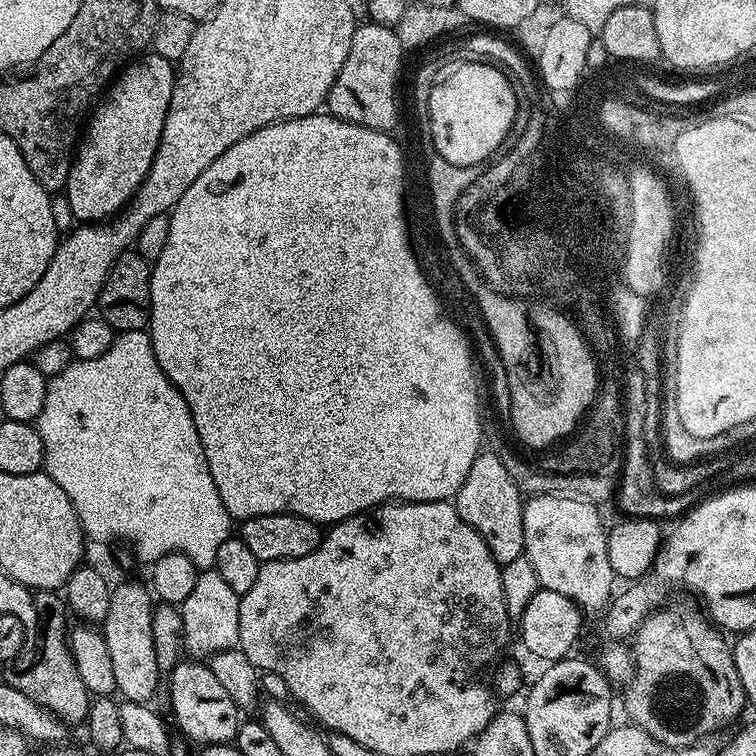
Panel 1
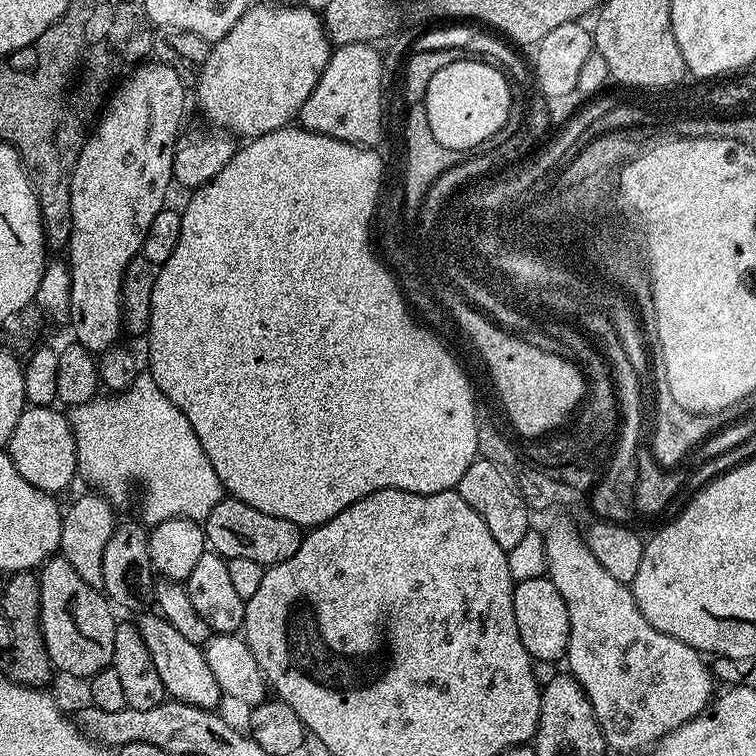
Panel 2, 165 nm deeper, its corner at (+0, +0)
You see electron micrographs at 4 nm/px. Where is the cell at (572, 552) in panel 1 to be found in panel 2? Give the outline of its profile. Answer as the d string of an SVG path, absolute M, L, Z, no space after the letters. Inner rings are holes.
M556 524L552 529L547 529L544 532L544 541L546 542L546 562L548 563L546 575L549 580L554 582L554 586L558 586L558 594L562 594L562 602L566 602L566 610L570 614L570 638L568 639L568 651L566 653L567 671L579 682L582 690L590 698L590 706L594 706L594 714L600 723L605 745L611 751L613 748L616 752L645 751L644 753L647 753L663 736L669 736L675 728L681 728L682 725L693 720L711 705L714 699L714 691L712 692L714 677L711 667L706 663L705 657L701 653L695 652L693 648L682 642L678 642L678 638L670 638L666 634L662 634L662 630L654 630L654 626L650 626L650 622L646 622L642 610L638 610L636 599L632 596L631 587L618 582L618 578L614 578L614 574L607 572L598 562L598 558L594 558L585 533L581 529L579 532L572 524Z

